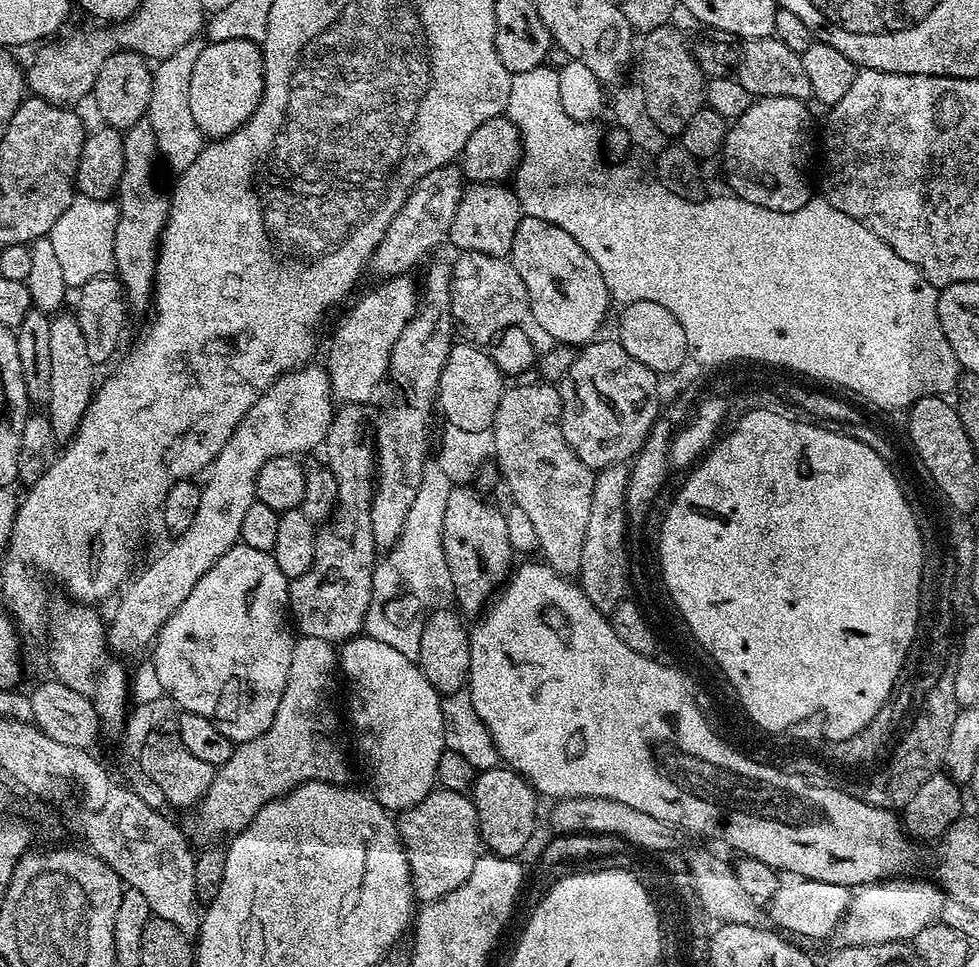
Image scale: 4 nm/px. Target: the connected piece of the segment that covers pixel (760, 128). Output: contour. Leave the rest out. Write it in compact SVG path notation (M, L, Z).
M762 96L753 99L752 105L746 110L746 114L742 114L737 120L731 121L728 133L724 135L724 146L722 149L722 157L724 156L724 176L728 179L731 195L742 198L746 202L754 202L754 206L766 206L766 210L778 210L779 212L793 212L802 206L806 206L806 202L813 199L814 192L808 185L808 151L812 148L812 116L808 113L809 105L802 100L794 98L782 98L781 96Z

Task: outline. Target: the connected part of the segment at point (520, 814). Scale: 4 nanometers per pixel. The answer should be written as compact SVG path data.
M507 766L481 771L470 789L472 804L480 827L483 847L489 853L505 858L516 858L532 840L536 828L536 800L538 793L519 772Z

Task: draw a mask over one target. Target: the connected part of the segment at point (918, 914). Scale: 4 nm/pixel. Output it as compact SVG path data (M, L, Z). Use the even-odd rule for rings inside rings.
M889 878L861 887L855 893L848 914L838 929L841 945L870 946L885 944L891 940L910 942L915 939L918 930L926 930L926 926L939 921L946 899L945 893L935 883L932 885L924 880L904 879Z

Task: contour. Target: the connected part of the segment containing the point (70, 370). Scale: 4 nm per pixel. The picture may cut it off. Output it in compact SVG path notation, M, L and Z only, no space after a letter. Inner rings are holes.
M56 314L50 319L50 362L52 369L50 370L50 398L46 405L46 415L52 427L52 435L60 442L67 442L75 436L98 387L98 375L96 376L98 368L97 365L90 362L90 353L86 351L86 337L82 334L82 326L78 326L75 315L64 315Z

